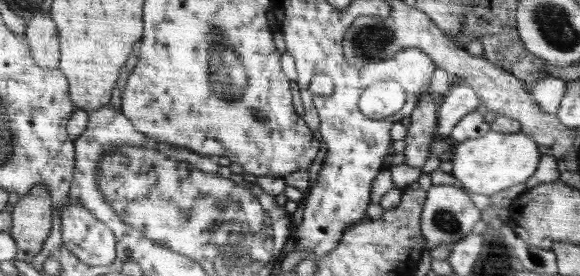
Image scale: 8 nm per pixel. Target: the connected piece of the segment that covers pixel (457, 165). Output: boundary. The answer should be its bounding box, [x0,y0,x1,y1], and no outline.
[451,130,540,196]

